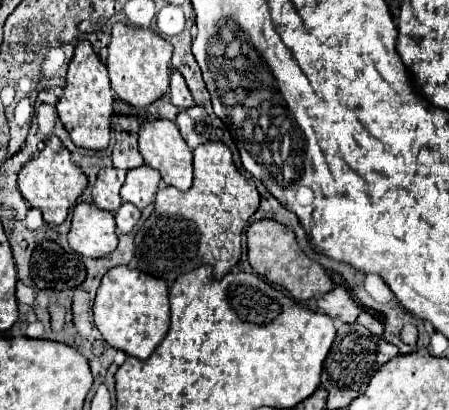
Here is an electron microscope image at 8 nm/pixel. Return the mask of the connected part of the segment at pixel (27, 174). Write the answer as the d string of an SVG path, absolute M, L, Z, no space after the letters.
M50 136L46 140L46 148L40 150L38 156L26 162L18 172L18 188L22 196L30 202L32 208L38 208L42 212L44 222L50 226L58 226L66 220L70 208L76 204L86 184L88 184L86 174L70 160L68 148L56 136Z

